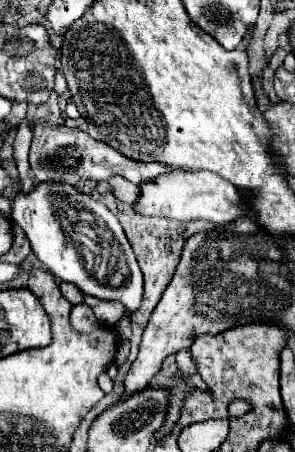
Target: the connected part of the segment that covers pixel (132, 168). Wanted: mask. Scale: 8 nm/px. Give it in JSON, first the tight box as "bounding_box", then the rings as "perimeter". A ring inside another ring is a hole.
{"bounding_box":[29,121,173,185],"perimeter":[[[41,121],[33,123],[33,143],[29,151],[29,163],[37,177],[37,181],[61,181],[69,185],[79,185],[81,181],[101,181],[109,179],[111,175],[121,175],[135,185],[143,185],[147,181],[155,181],[159,175],[171,173],[173,169],[163,163],[143,163],[125,157],[123,153],[115,151],[103,141],[91,139],[85,131],[69,129],[69,127],[53,127],[41,125]]]}

